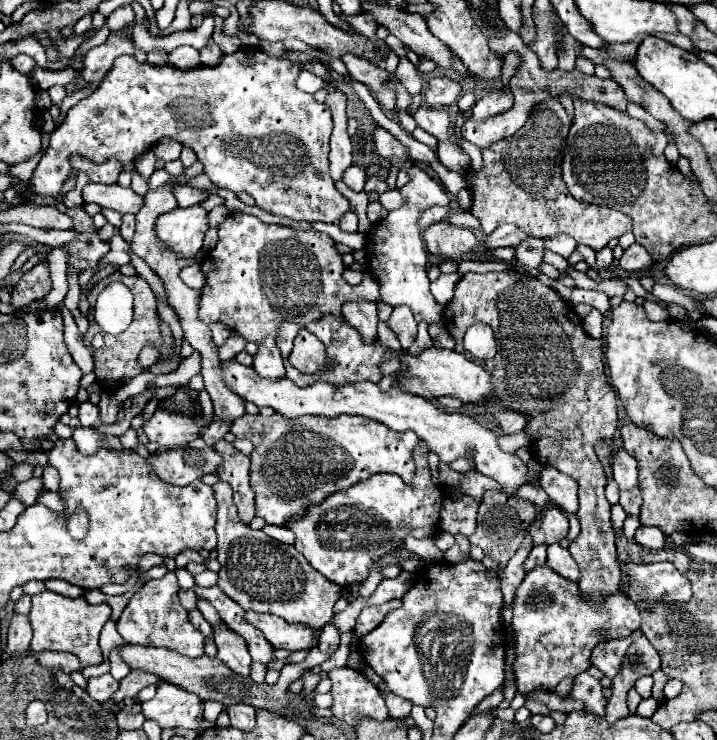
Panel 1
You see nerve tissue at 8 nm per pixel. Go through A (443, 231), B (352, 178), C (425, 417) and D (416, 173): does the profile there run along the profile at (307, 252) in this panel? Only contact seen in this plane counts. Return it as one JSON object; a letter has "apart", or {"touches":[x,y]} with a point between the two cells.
{"A":"apart","B":"apart","C":{"touches":[266,377]},"D":{"touches":[378,283]}}

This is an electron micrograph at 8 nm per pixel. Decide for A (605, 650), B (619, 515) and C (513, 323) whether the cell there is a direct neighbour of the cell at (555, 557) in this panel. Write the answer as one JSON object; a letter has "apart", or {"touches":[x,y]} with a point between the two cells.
{"A":"apart","B":"apart","C":{"touches":[575,563]}}

